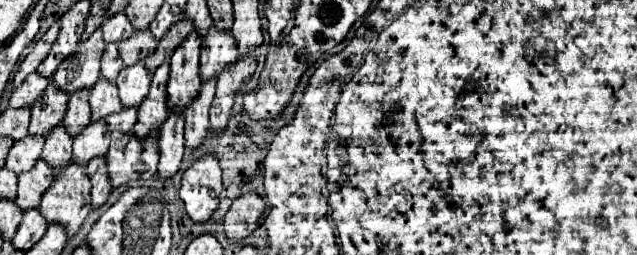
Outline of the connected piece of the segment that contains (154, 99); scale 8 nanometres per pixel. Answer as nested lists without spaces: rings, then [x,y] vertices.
[[[166,58],[152,76],[150,92],[138,106],[138,122],[134,126],[136,136],[148,136],[148,128],[160,128],[164,116],[168,116],[168,106],[166,106],[168,68],[170,68],[170,60]]]

